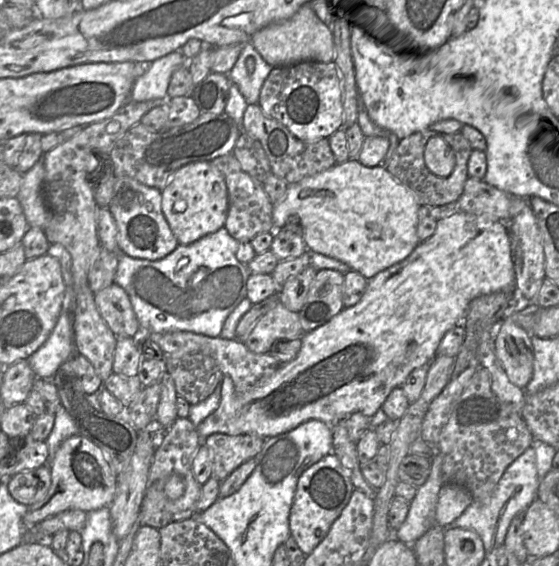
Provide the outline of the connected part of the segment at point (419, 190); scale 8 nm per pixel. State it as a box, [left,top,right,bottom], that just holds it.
[381,129,473,207]

